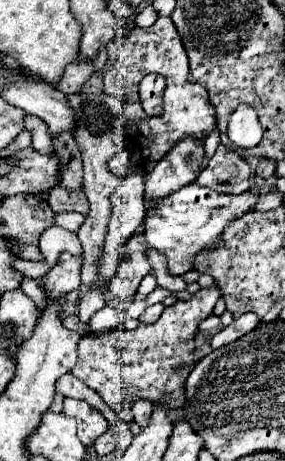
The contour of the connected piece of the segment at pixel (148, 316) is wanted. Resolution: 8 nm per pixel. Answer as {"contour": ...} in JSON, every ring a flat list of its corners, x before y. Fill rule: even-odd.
{"contour":[[153,304,153,306,147,306,145,308,145,312,139,316,139,322,155,322,159,316,161,316,161,312,163,312,163,304]]}

